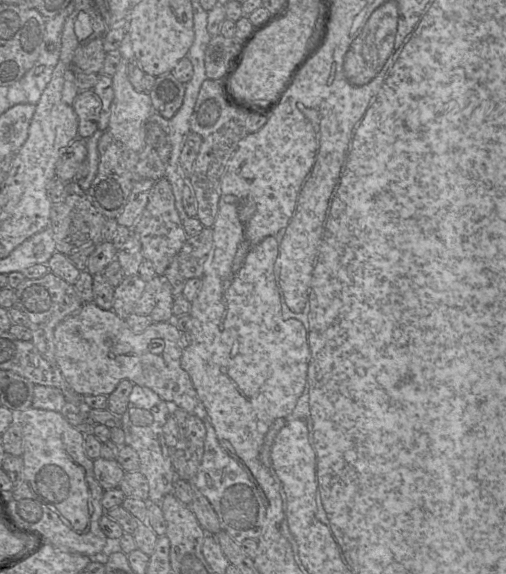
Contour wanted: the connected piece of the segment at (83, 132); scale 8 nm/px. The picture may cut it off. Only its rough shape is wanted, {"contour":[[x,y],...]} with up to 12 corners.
{"contour":[[92,90],[73,102],[78,137],[97,130],[101,103]]}

